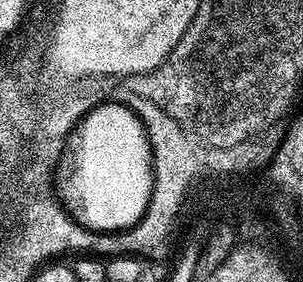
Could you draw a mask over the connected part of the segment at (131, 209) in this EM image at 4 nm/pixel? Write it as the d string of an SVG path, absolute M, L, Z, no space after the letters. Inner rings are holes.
M104 102L84 114L87 135L99 135L99 151L105 151L105 161L97 161L97 195L105 193L105 197L97 197L95 207L89 207L89 223L95 225L95 232L119 232L131 228L143 217L153 190L153 162L151 145L147 131L131 109L115 102Z

